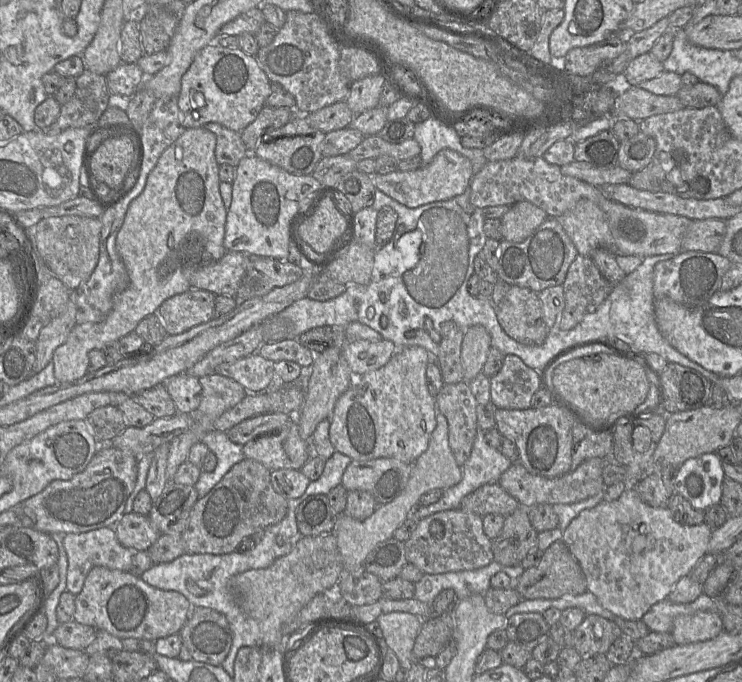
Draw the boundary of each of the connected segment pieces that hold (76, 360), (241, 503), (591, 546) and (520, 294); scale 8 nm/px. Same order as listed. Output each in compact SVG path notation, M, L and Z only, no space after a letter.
M187 128L180 135L180 137L173 142L159 157L155 167L152 169L147 177L146 185L143 192L135 198L125 215L125 219L122 227L118 231L116 237L116 249L126 267L127 273L129 275L128 286L117 292L114 295L113 306L107 316L101 322L97 323L84 323L76 324L71 330L65 343L60 345L53 353L52 363L54 364L54 375L58 383L69 383L78 380L88 373L89 357L88 353L91 350L104 350L110 345L114 345L120 338L126 336L127 334L135 331L138 323L145 317L157 312L160 305L168 298L184 293L191 289L189 284L189 278L192 272L195 270L210 265L219 259L221 259L226 254L226 249L224 247L224 235L225 235L225 223L227 217L227 210L224 207L224 203L219 190L219 164L215 158L215 147L216 147L216 136L213 132L207 130L206 128Z
M244 458L236 463L205 496L199 498L194 504L188 524L180 535L185 553L231 553L244 538L254 537L256 543L256 538L266 527L279 523L287 514L288 501L273 489L270 476L271 471L256 460Z
M628 487L624 490L621 496L614 501L602 501L593 508L582 510L563 531L562 541L567 545L570 552L579 562L587 581L587 591L591 592L598 599L600 604L614 615L626 620L639 620L649 611L649 609L665 599L668 599L669 594L676 583L683 577L690 574L695 565L707 554L708 545L713 529L705 522L699 525L688 526L682 525L674 520L671 512L667 507L655 508L644 503L634 487Z
M510 286L496 307L496 315L503 330L511 338L524 345L540 345L550 332L543 319L542 304L538 293L525 287Z

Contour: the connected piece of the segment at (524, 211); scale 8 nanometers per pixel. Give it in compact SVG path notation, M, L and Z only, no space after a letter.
M520 201L503 215L501 233L504 240L523 242L549 215L529 201Z

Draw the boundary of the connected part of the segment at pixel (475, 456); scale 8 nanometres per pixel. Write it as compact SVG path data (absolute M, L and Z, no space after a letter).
M479 426L471 455L462 467L462 480L444 491L439 501L428 506L417 506L407 519L421 520L435 513L459 509L462 499L485 484L498 483L511 461L490 446L485 431Z

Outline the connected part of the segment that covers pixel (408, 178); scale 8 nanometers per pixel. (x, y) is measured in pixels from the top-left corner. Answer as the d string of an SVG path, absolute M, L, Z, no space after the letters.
M443 149L429 164L416 170L397 170L388 174L373 173L370 177L375 187L392 199L409 208L417 208L463 194L472 180L473 167L465 156L451 149Z

